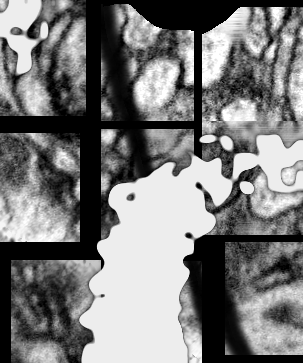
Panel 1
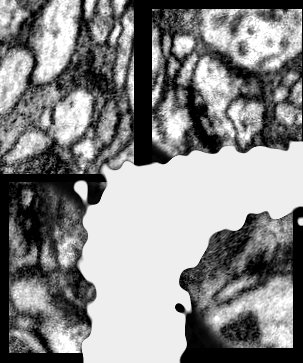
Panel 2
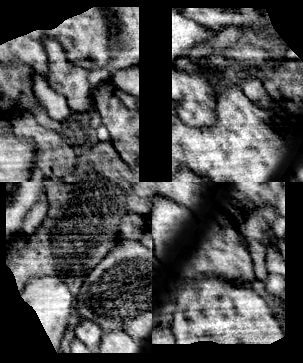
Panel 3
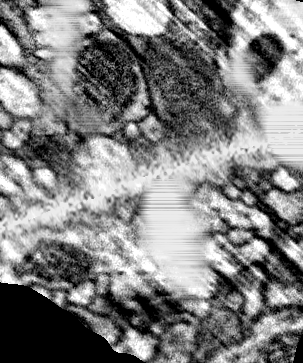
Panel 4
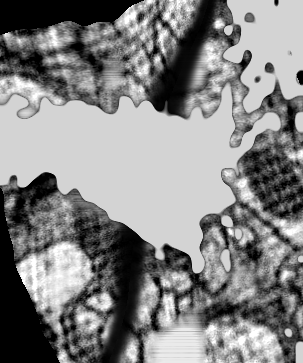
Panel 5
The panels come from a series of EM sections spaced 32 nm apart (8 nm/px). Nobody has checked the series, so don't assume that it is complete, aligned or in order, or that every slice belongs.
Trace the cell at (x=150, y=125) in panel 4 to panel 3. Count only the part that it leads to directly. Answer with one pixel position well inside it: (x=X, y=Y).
(x=132, y=226)

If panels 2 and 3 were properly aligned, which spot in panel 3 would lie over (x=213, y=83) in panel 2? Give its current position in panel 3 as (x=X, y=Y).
(x=229, y=256)

